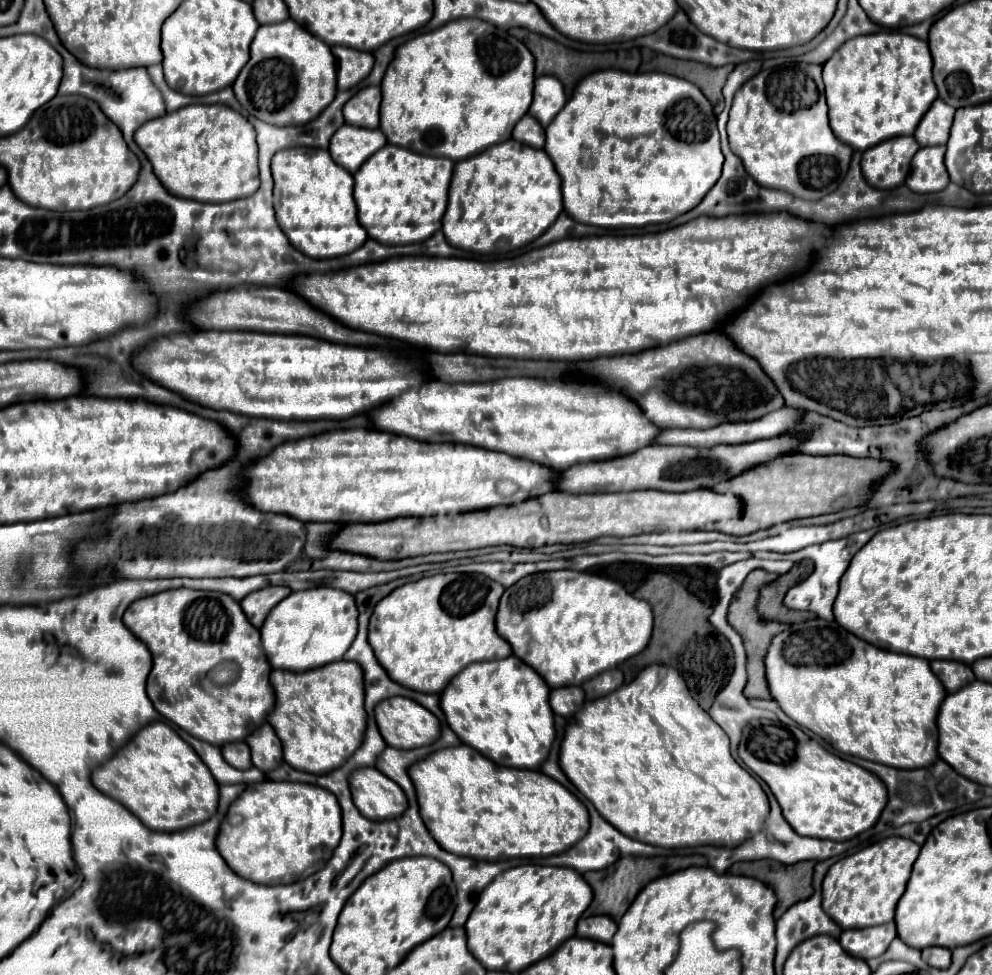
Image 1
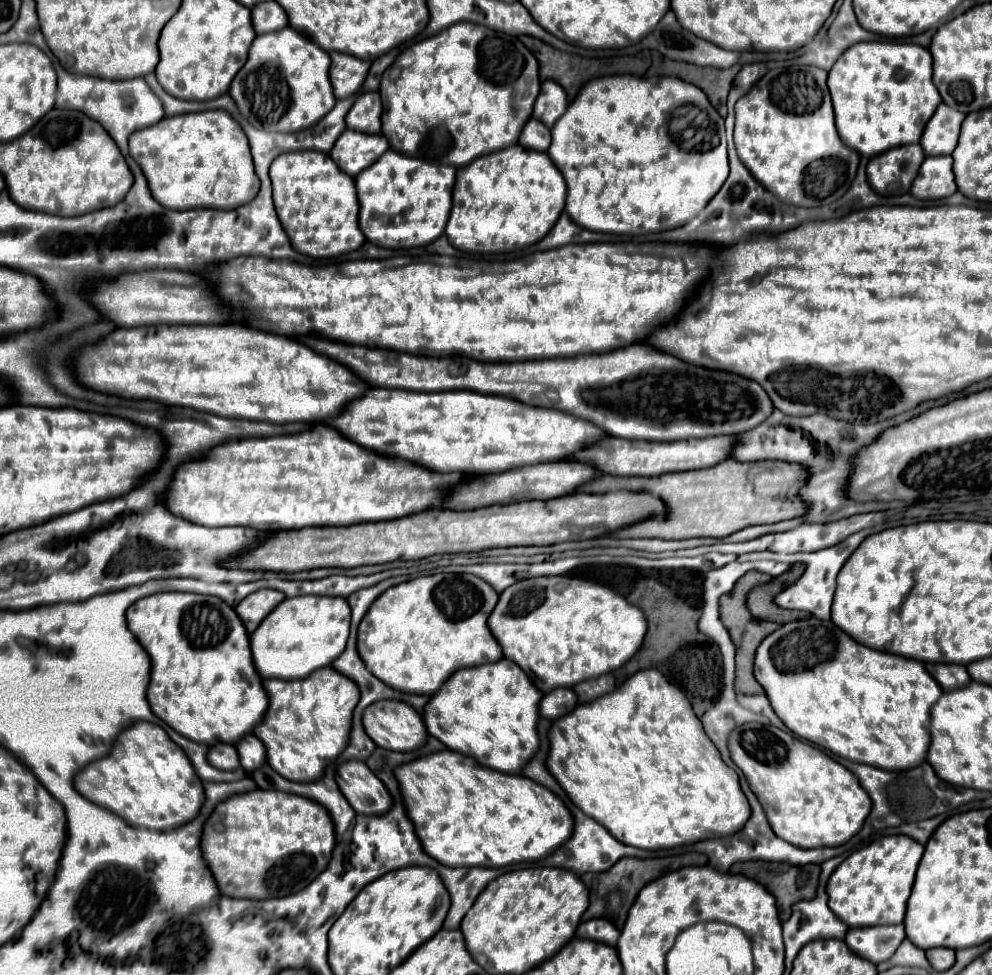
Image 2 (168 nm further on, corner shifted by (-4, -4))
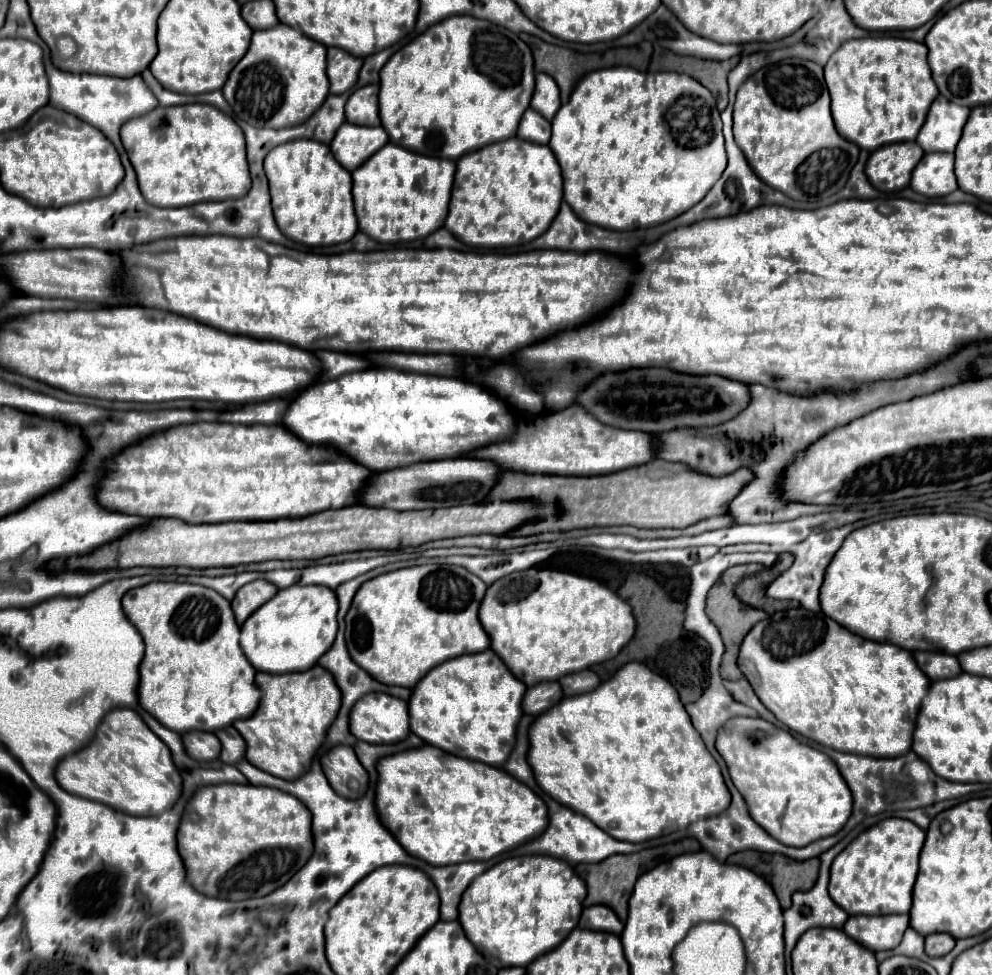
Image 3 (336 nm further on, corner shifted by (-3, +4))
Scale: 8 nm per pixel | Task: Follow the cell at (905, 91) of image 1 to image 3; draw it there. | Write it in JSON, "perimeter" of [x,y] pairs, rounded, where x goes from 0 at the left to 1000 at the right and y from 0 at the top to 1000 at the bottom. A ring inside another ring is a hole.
{"perimeter":[[[868,39],[852,43],[832,66],[838,117],[850,142],[870,154],[922,144],[947,92],[934,66],[934,47],[912,39]]]}

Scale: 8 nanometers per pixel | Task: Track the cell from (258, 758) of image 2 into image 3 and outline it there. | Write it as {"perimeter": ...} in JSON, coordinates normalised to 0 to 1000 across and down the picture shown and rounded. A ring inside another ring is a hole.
{"perimeter":[[[229,745],[225,749],[217,749],[217,755],[223,761],[223,773],[221,779],[225,784],[239,784],[247,775],[247,759],[241,755],[241,751],[235,745]]]}

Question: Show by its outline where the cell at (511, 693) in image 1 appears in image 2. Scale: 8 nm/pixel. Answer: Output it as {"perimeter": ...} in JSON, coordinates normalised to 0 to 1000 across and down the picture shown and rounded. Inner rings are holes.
{"perimeter":[[[516,677],[492,679],[462,687],[427,726],[431,753],[446,759],[454,769],[480,777],[486,786],[510,794],[524,794],[544,769],[542,722],[546,710]]]}

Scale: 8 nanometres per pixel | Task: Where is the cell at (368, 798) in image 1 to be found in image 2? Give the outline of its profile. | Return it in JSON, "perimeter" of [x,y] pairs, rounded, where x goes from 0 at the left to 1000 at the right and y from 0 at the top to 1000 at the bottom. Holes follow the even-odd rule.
{"perimeter":[[[353,779],[339,790],[339,800],[353,827],[369,837],[383,837],[395,829],[391,808],[375,790],[361,779]]]}

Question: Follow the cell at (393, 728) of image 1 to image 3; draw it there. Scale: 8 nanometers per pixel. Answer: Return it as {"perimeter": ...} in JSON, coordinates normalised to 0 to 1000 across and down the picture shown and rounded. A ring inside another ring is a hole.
{"perimeter":[[[386,710],[368,712],[352,730],[352,749],[372,763],[402,761],[412,753],[410,720]]]}

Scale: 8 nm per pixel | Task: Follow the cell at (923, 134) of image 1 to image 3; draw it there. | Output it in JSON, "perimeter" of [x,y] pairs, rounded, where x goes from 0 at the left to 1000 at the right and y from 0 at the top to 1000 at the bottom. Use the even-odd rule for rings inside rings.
{"perimeter":[[[947,96],[936,111],[932,127],[926,133],[926,150],[930,150],[932,156],[961,156],[975,121],[975,109],[963,109]]]}

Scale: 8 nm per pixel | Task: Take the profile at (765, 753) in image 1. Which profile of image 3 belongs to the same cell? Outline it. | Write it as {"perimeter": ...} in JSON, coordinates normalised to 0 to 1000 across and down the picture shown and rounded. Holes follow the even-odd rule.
{"perimeter":[[[737,736],[725,747],[721,767],[733,784],[757,839],[791,868],[807,870],[846,853],[858,837],[860,818],[842,782],[769,736]]]}

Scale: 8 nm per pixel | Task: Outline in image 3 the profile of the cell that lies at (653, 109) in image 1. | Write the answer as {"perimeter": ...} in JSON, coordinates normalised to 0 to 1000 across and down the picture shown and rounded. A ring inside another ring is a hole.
{"perimeter":[[[634,68],[608,70],[608,72],[600,72],[600,74],[594,74],[588,78],[588,82],[578,92],[574,105],[568,107],[564,111],[564,117],[559,117],[559,121],[557,121],[557,137],[555,137],[553,152],[561,160],[561,166],[568,174],[570,207],[578,213],[578,217],[584,224],[588,224],[588,228],[594,228],[594,230],[600,230],[606,234],[614,234],[614,236],[636,236],[640,232],[652,234],[658,230],[668,230],[680,222],[689,219],[691,215],[701,211],[701,207],[705,207],[713,199],[713,195],[717,195],[717,191],[725,185],[725,178],[729,178],[729,174],[733,170],[727,121],[725,121],[725,113],[721,109],[721,101],[717,98],[717,94],[709,92],[709,88],[705,88],[705,84],[701,84],[701,80],[695,80],[693,76],[682,76],[682,74],[658,74],[656,76],[656,74],[644,74]],[[691,98],[697,103],[697,115],[693,115],[693,111],[689,111],[686,105],[682,105]]]}

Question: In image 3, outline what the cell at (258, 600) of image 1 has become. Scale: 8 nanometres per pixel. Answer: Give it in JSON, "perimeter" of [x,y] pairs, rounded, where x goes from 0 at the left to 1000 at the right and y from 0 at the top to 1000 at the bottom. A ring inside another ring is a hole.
{"perimeter":[[[255,595],[247,601],[243,601],[233,615],[233,624],[237,628],[237,636],[243,642],[265,617],[273,615],[279,609],[279,603],[269,595]]]}

